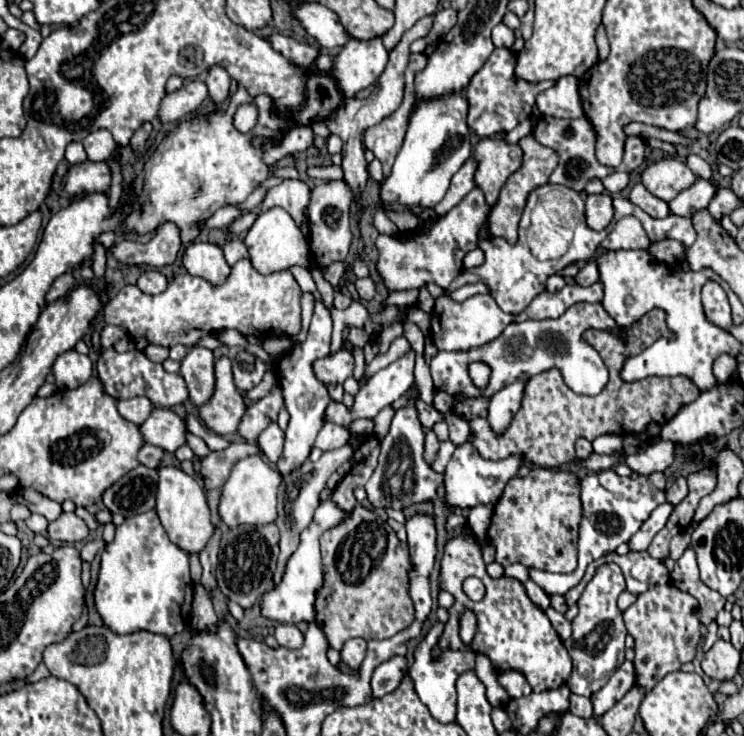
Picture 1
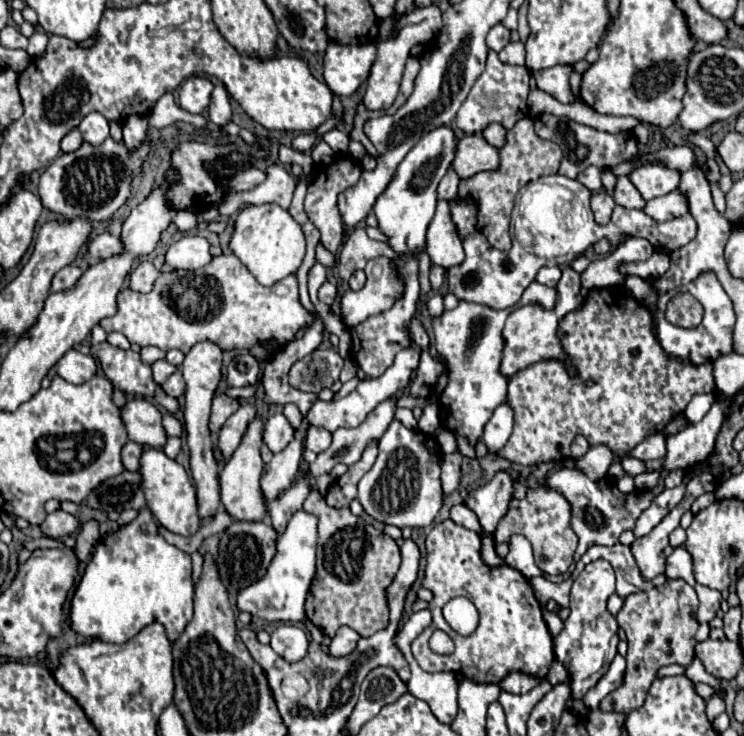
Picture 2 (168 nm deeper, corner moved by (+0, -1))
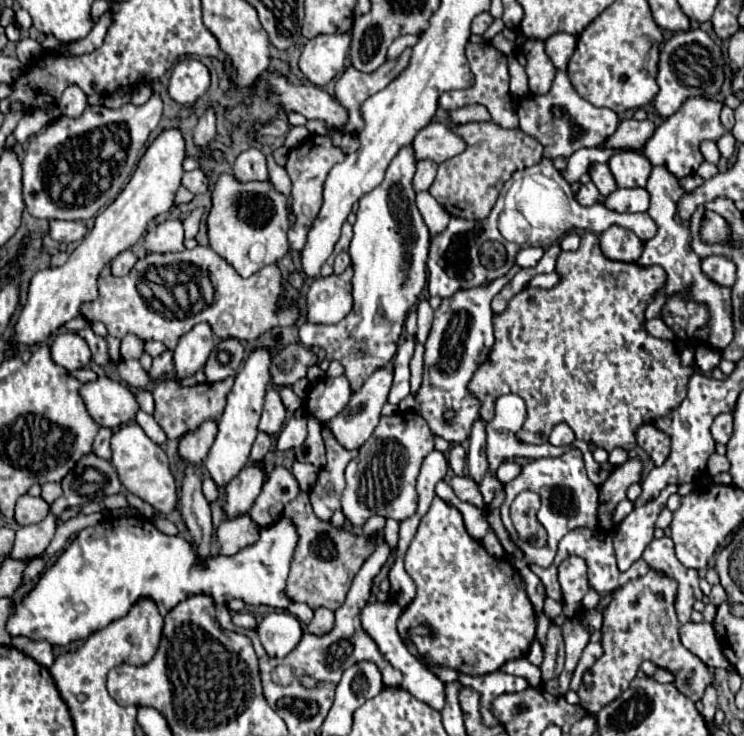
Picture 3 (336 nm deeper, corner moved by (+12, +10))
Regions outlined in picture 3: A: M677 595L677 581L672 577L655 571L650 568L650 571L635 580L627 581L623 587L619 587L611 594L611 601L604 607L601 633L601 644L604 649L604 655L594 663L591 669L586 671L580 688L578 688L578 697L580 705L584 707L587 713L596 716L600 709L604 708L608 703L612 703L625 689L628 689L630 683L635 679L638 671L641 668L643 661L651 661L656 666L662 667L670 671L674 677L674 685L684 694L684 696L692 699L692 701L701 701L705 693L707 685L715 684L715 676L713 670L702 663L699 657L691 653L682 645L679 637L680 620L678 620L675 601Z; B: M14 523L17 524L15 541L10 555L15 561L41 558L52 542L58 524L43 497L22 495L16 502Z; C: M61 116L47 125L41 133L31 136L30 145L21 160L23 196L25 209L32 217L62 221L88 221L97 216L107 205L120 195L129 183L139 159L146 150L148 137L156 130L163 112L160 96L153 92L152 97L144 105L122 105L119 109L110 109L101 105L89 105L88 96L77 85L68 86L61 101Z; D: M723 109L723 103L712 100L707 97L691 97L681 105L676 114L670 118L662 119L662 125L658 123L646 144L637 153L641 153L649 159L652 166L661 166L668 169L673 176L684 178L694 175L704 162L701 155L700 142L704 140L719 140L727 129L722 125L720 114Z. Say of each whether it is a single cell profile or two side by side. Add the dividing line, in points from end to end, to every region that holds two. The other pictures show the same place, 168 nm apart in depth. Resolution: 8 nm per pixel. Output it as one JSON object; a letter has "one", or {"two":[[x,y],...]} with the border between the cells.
{"A":"one","B":{"two":[[50,511],[38,522],[18,526]]},"C":{"two":[[88,104],[79,116],[61,116]]},"D":"one"}

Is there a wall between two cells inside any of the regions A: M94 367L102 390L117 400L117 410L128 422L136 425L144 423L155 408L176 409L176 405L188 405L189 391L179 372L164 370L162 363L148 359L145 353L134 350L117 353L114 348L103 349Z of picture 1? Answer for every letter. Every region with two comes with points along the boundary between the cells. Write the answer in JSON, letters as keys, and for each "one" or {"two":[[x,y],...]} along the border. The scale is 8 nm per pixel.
{"A":{"two":[[117,400],[143,395],[151,402],[154,408]]}}

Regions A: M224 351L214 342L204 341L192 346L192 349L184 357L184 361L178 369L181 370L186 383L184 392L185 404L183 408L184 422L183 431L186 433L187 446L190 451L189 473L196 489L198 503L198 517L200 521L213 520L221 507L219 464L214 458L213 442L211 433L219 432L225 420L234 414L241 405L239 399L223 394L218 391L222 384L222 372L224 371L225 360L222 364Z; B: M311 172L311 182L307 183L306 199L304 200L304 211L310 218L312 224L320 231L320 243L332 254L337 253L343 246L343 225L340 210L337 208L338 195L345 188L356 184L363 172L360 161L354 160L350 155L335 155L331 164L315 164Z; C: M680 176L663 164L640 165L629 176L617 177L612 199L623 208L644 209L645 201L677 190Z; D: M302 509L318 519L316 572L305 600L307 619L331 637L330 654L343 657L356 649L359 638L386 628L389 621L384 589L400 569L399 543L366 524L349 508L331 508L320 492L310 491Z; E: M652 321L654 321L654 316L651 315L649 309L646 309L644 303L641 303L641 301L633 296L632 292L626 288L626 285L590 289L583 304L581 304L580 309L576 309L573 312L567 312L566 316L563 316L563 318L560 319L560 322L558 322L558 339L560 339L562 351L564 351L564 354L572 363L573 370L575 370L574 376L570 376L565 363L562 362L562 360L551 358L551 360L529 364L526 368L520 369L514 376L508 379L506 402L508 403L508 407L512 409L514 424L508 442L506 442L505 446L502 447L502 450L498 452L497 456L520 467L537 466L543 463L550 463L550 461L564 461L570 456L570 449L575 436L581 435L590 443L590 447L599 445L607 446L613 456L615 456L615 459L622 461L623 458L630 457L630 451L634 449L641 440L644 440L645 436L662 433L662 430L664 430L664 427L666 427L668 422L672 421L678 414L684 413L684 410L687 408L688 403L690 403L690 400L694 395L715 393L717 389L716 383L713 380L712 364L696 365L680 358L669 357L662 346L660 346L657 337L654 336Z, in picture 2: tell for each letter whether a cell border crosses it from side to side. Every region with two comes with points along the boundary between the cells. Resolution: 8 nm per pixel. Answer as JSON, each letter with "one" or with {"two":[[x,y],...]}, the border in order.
{"A":{"two":[[218,392],[212,398],[208,417],[208,428],[211,432]]},"B":"one","C":{"two":[[629,176],[628,179],[644,201]]},"D":{"two":[[361,636],[352,627],[341,625],[333,634],[333,637]]},"E":"one"}

